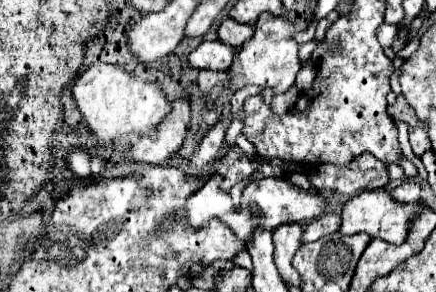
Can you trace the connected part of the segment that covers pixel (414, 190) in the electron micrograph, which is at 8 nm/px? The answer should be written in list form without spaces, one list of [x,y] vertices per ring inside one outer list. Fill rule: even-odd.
[[[412,179],[404,181],[400,187],[396,185],[392,191],[390,191],[392,199],[398,201],[398,203],[414,203],[420,199],[420,185],[418,183],[412,183]]]

